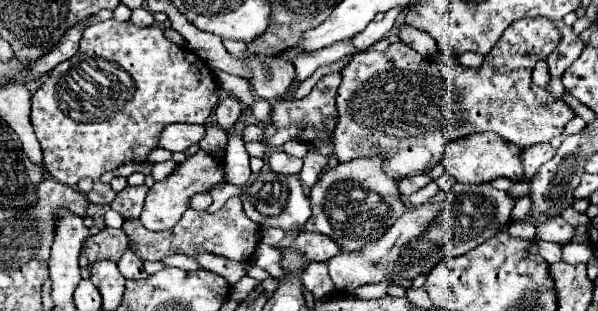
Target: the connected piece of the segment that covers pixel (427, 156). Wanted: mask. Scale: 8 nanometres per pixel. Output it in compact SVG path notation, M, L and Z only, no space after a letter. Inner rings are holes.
M525 17L513 21L497 45L485 55L485 61L477 69L467 69L463 65L441 67L433 59L421 57L405 43L393 43L385 51L361 51L353 55L353 61L341 71L343 83L337 91L337 127L333 133L333 153L339 163L347 163L355 157L375 157L385 151L385 173L393 179L405 179L413 175L423 175L433 169L441 159L445 145L453 139L461 139L473 133L491 131L507 139L521 149L537 145L541 141L551 141L561 135L565 125L573 119L573 111L563 103L553 99L547 89L537 87L531 79L531 71L537 61L549 57L561 41L561 31L547 17Z

